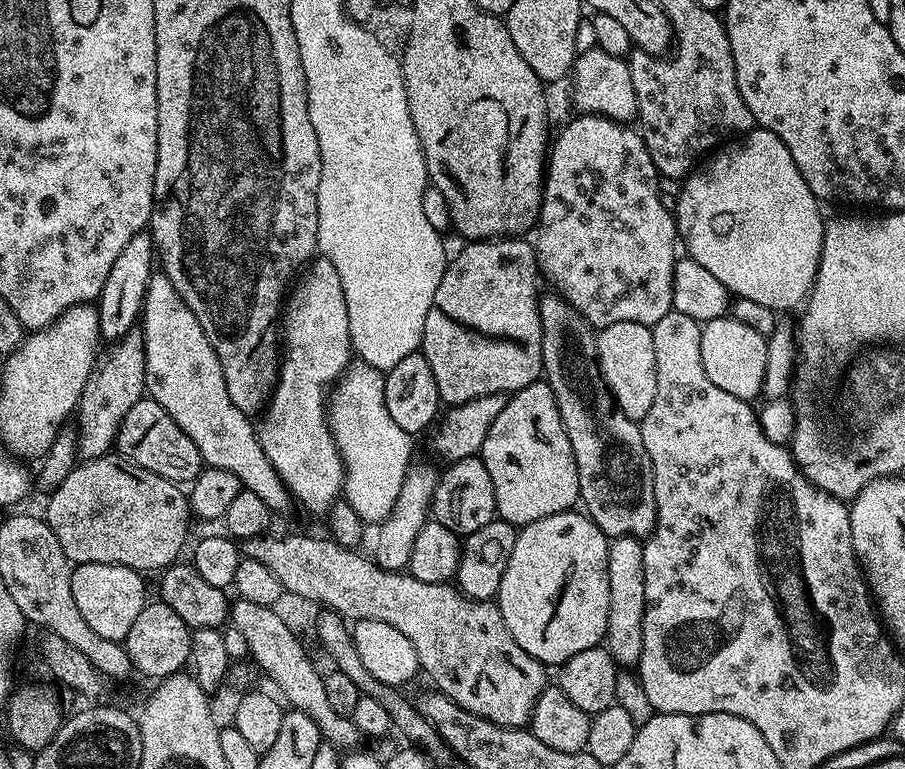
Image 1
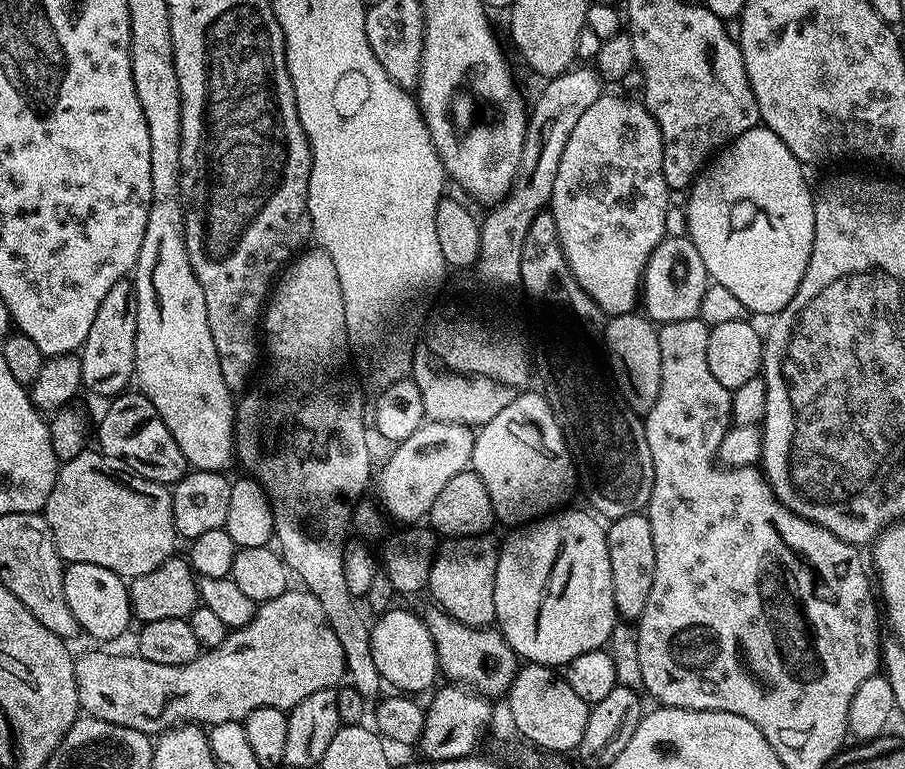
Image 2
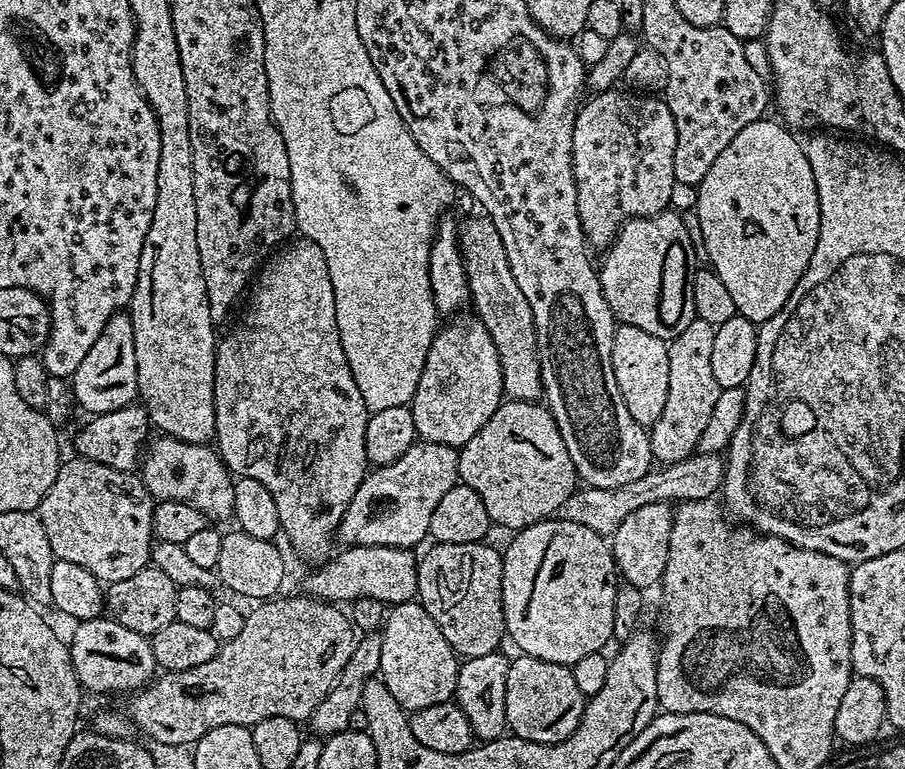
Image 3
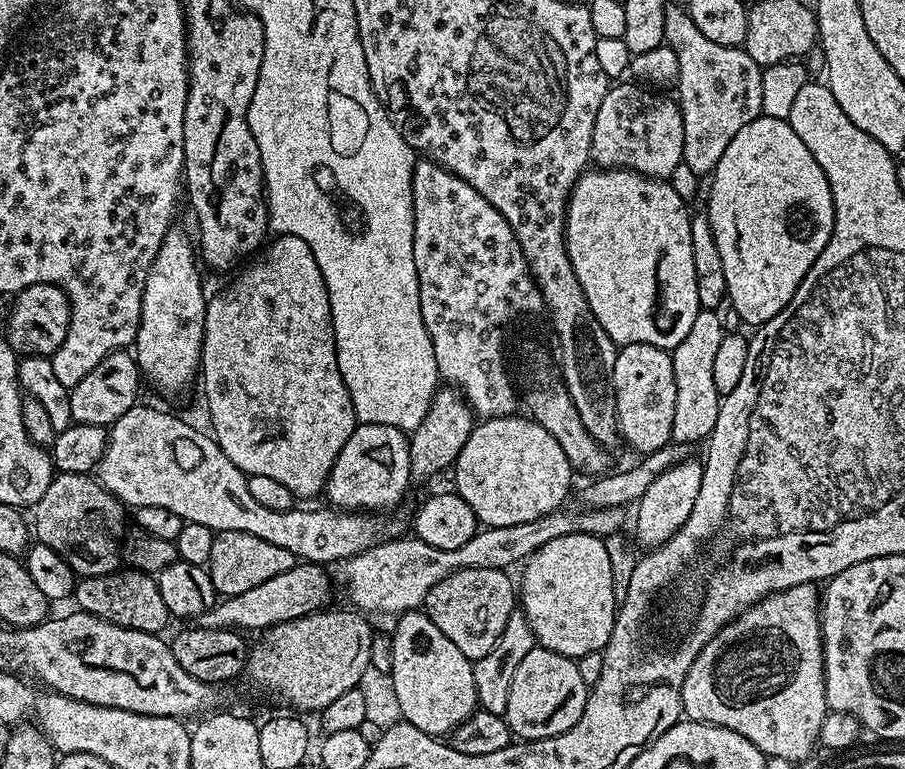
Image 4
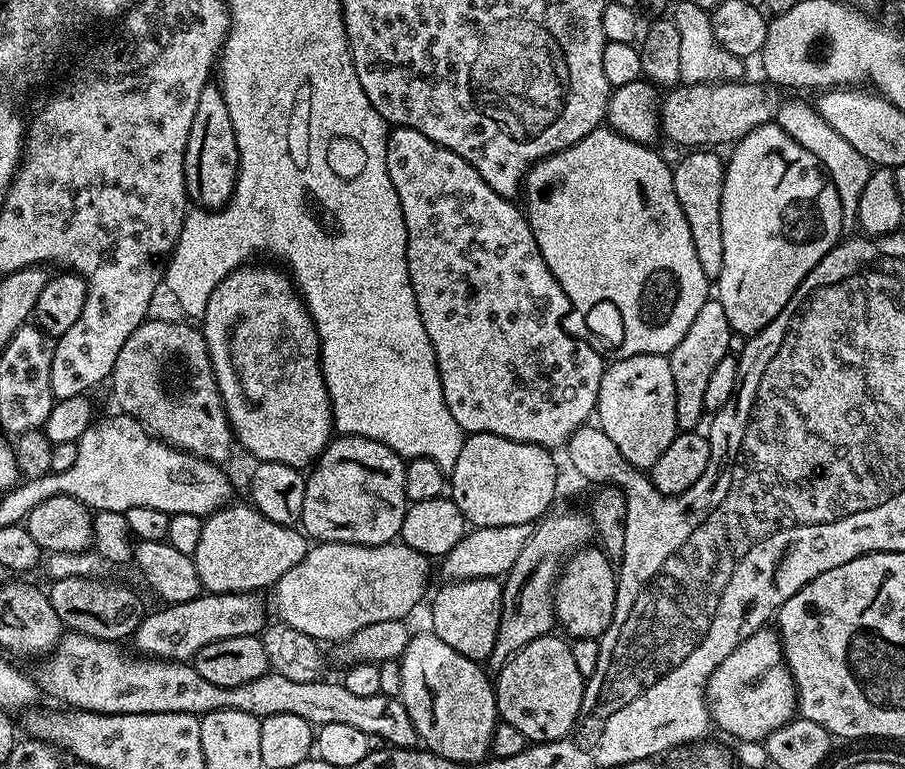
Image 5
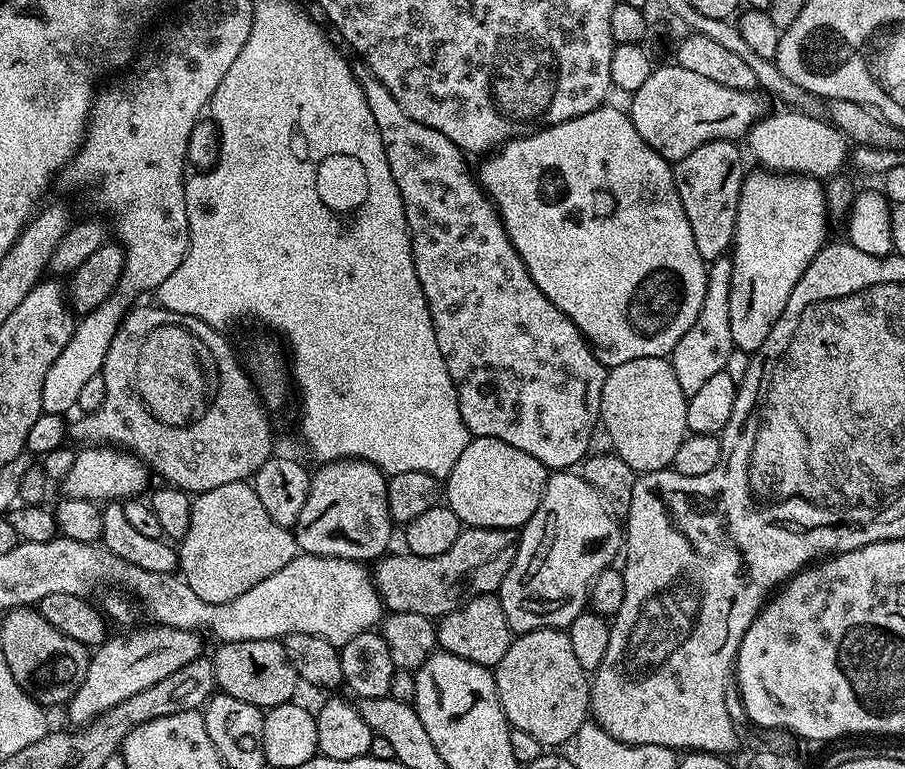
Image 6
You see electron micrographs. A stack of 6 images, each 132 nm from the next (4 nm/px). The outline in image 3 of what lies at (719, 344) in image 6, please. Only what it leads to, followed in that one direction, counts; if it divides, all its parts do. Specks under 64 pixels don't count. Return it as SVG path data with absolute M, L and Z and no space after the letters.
M695 319L668 344L670 394L666 394L662 418L658 418L650 429L652 454L661 465L673 464L693 455L697 451L702 430L706 430L706 422L710 422L710 414L714 414L714 402L718 402L721 390L718 382L714 382L710 367L715 333L716 325Z

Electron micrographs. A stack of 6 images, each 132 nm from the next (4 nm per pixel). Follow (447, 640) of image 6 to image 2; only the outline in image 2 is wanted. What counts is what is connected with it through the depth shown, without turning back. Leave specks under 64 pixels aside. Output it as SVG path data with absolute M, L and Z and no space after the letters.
M487 535L466 536L463 538L448 538L439 545L436 561L432 564L430 578L426 589L427 595L432 595L437 600L439 611L452 616L462 622L467 628L487 628L496 619L494 610L494 578L498 570L498 544L488 540Z

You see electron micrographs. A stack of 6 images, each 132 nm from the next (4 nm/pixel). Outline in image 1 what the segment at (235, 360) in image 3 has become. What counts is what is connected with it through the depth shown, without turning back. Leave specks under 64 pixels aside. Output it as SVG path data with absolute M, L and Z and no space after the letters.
M316 258L299 273L298 279L287 293L286 303L282 308L282 324L283 320L282 359L278 364L278 379L272 389L272 398L262 413L264 421L258 424L260 445L288 488L293 501L299 507L301 504L306 511L323 517L341 499L344 491L343 460L328 427L326 405L330 400L330 389L344 375L344 369L354 356L350 318L346 314L346 294L342 294L342 278L338 278L334 262Z

